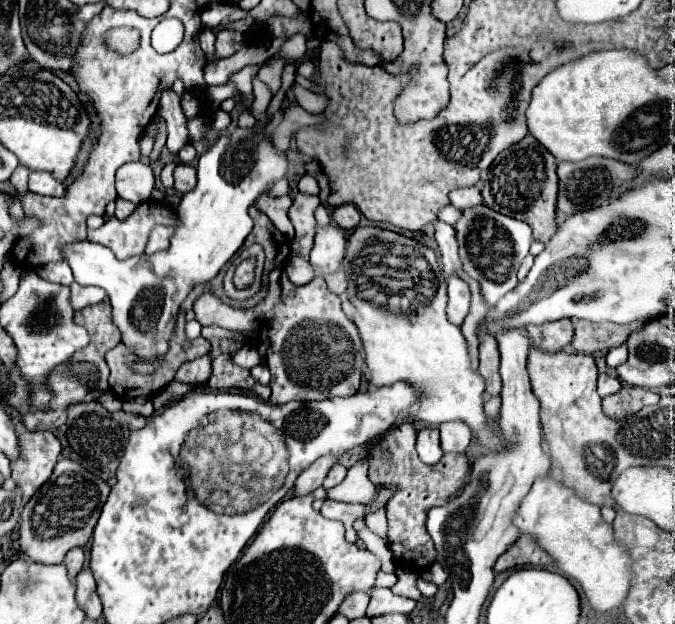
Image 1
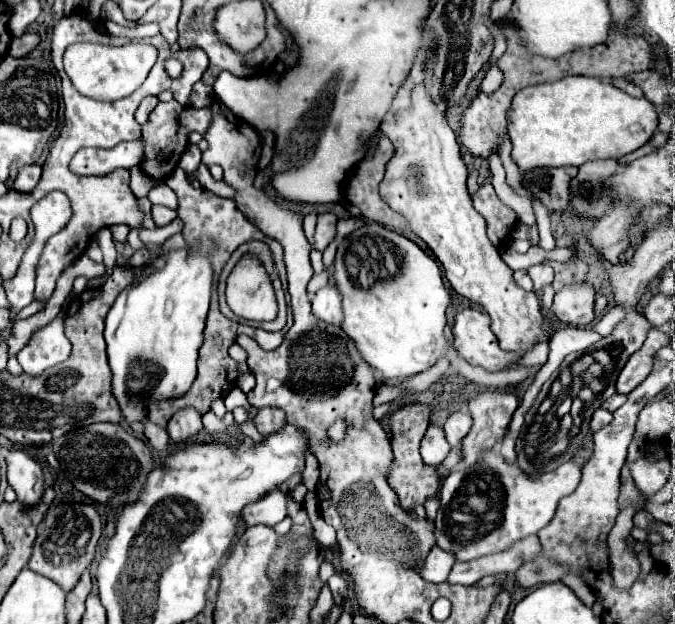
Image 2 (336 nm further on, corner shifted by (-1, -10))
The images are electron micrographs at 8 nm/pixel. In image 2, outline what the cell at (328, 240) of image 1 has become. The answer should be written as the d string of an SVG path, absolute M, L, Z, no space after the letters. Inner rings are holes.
M329 282L325 288L321 288L313 298L313 314L333 326L341 326L343 312L341 312L341 296L333 282Z

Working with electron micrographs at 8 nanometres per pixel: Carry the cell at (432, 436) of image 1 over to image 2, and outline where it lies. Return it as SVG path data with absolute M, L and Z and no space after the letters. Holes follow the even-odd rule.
M429 426L421 440L421 458L429 466L439 466L449 454L451 446L445 440L445 432L439 426Z

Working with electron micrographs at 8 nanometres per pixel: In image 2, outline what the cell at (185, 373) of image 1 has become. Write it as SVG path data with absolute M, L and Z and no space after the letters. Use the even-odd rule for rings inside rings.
M183 408L171 418L167 432L173 444L185 444L191 438L195 438L201 432L201 428L201 416L193 408Z

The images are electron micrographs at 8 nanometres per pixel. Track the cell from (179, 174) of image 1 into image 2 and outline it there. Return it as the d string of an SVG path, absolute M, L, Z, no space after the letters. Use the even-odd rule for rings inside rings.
M137 166L131 168L129 172L131 172L131 182L129 182L129 184L131 184L131 192L133 192L137 198L147 196L147 192L149 192L153 186L161 184L161 182L153 182L153 180L149 180L147 176L143 176L143 174L137 170Z

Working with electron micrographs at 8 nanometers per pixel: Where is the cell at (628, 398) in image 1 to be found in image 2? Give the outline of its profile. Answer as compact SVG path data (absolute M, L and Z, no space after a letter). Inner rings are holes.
M603 408L595 410L593 420L591 420L591 430L593 430L593 432L601 430L603 426L607 426L607 424L611 422L611 418L613 418L613 414L611 414L611 412L607 412L607 410L603 410Z

